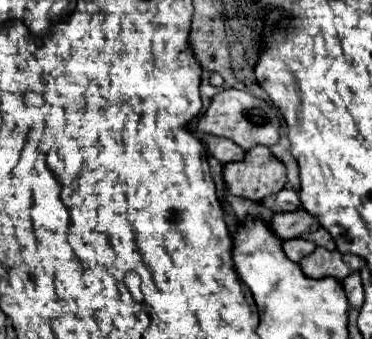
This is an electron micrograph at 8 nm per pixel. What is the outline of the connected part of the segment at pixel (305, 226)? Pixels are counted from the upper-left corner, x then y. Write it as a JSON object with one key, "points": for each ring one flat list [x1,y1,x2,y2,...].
{"points":[[305,209,281,211,281,213,275,213,271,219,271,229,283,241,301,237,301,235,305,235,317,227,319,227,319,219,313,217,311,213,307,213]]}

